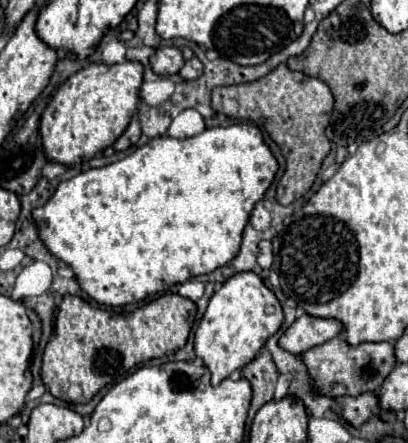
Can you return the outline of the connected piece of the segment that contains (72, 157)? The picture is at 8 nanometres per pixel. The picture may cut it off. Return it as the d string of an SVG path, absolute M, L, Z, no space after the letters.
M91 63L73 73L53 95L41 115L39 133L49 159L63 165L73 165L91 159L95 153L113 145L127 129L139 103L139 87L143 83L143 65L127 63Z

